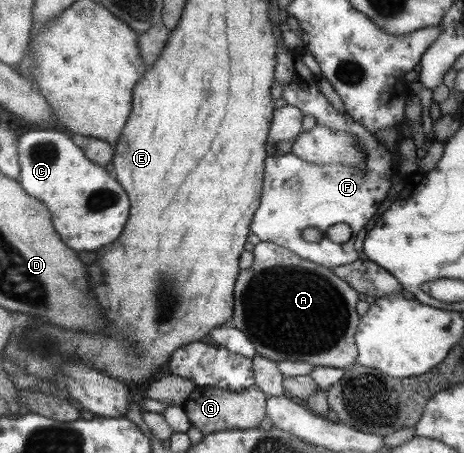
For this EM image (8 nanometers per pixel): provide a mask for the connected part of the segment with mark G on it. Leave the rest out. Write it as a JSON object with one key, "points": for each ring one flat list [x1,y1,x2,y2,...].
{"points":[[256,385,241,392,230,392,215,387,197,387,182,406,192,422,192,427,200,429,204,436,217,431,258,428,267,416,267,397]]}

